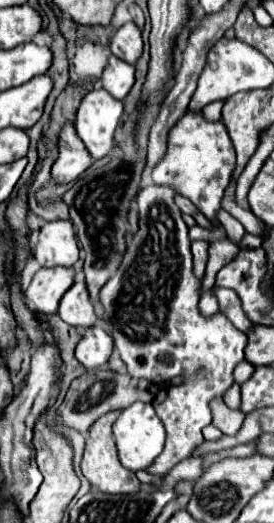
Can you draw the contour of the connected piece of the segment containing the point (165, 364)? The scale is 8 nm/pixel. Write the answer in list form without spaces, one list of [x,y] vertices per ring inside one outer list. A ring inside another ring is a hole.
[[[155,184],[139,190],[139,230],[117,274],[101,290],[105,322],[111,324],[115,348],[133,380],[145,378],[155,384],[169,384],[173,376],[185,376],[185,384],[167,388],[167,398],[153,402],[167,430],[161,458],[147,470],[159,476],[165,476],[181,460],[191,458],[205,442],[201,430],[213,420],[209,404],[225,396],[225,390],[233,384],[235,366],[245,360],[245,332],[237,330],[223,314],[203,318],[197,310],[201,280],[193,278],[187,226],[175,204],[175,194],[175,188]]]

